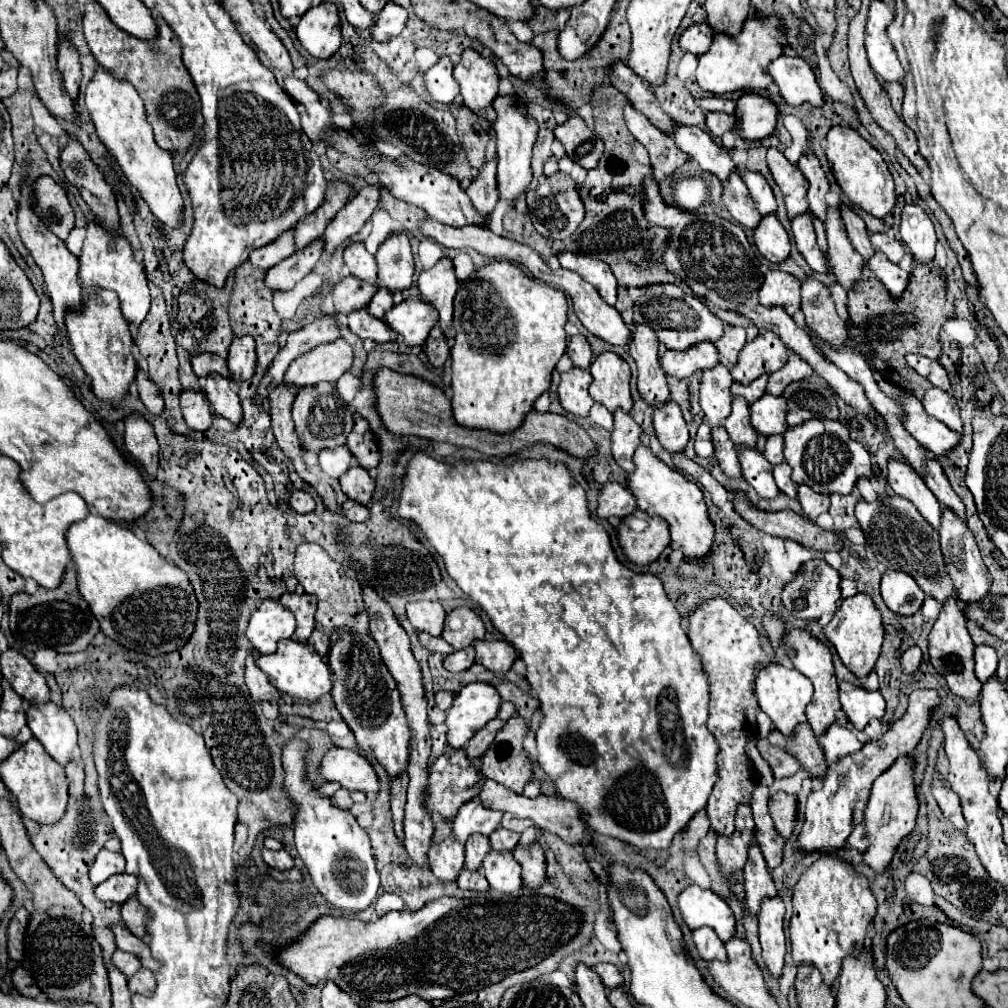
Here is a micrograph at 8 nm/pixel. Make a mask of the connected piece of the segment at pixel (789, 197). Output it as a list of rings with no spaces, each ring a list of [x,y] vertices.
[[[770,147],[766,159],[768,159],[768,167],[770,167],[770,173],[772,173],[776,185],[782,189],[786,209],[788,209],[788,217],[794,219],[796,215],[800,215],[808,209],[808,199],[806,199],[808,179],[778,149]]]

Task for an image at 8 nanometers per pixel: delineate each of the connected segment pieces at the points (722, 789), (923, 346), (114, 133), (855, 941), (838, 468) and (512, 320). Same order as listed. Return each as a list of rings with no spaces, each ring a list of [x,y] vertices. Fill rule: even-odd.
[[[722,597],[708,599],[696,611],[690,613],[690,643],[692,649],[700,655],[702,669],[710,681],[710,717],[708,729],[718,741],[720,753],[716,755],[718,765],[718,781],[708,799],[708,815],[710,827],[718,831],[718,835],[732,835],[734,831],[734,815],[740,803],[748,803],[754,787],[758,785],[758,775],[754,765],[750,763],[744,745],[750,739],[752,729],[756,727],[756,695],[752,691],[754,667],[760,663],[770,665],[770,657],[760,649],[758,631],[752,623],[748,623],[738,611],[724,601]]]
[[[914,261],[908,289],[898,299],[894,299],[878,279],[858,281],[856,289],[848,293],[846,307],[852,321],[848,325],[850,339],[854,339],[856,343],[860,341],[872,343],[874,367],[904,391],[908,391],[908,385],[904,385],[906,371],[902,371],[906,367],[904,355],[912,351],[938,359],[942,353],[940,329],[948,319],[954,317],[954,303],[948,301],[946,297],[946,283],[942,277],[944,277],[942,271],[934,263]]]
[[[98,67],[92,81],[86,87],[86,105],[96,125],[100,141],[114,155],[116,163],[122,167],[128,181],[140,191],[142,199],[148,203],[150,211],[168,227],[178,229],[182,221],[184,201],[176,185],[176,171],[172,155],[160,149],[154,141],[152,125],[146,119],[144,101],[128,81],[114,79],[108,71]]]
[[[822,853],[794,885],[794,915],[790,919],[790,943],[794,963],[814,963],[828,985],[840,975],[846,955],[852,955],[866,939],[868,925],[876,917],[876,899],[868,879],[850,861]]]
[[[808,421],[802,427],[788,427],[782,435],[770,435],[766,441],[764,457],[778,465],[784,461],[792,467],[792,481],[804,483],[820,493],[842,493],[848,495],[854,489],[854,483],[858,477],[870,477],[872,475],[872,463],[870,455],[864,449],[862,443],[850,439],[848,427],[840,421]],[[784,449],[784,453],[782,453]],[[870,471],[870,473],[868,473]]]
[[[492,261],[474,271],[460,283],[454,303],[456,339],[450,349],[452,357],[452,413],[454,421],[468,429],[486,429],[492,433],[516,431],[534,401],[548,391],[552,371],[566,353],[564,325],[568,303],[562,291],[528,277],[520,267],[508,261]]]

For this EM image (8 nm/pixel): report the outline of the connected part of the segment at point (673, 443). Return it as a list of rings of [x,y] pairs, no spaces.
[[[668,399],[662,407],[654,411],[654,429],[660,439],[660,443],[670,451],[684,451],[688,443],[688,427],[686,421],[682,419],[680,407]]]

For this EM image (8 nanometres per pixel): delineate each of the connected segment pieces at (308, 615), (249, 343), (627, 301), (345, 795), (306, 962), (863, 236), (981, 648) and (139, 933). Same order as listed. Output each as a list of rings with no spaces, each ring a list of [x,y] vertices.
[[[286,591],[280,597],[280,603],[294,613],[296,623],[298,623],[294,639],[304,643],[310,637],[310,633],[314,631],[316,599],[312,599],[312,595],[308,595],[308,593],[290,593],[290,591]]]
[[[234,337],[228,347],[228,369],[232,371],[232,377],[240,381],[248,381],[254,375],[256,367],[256,343],[254,337]]]
[[[618,287],[618,301],[615,304],[615,308],[622,313],[629,309],[633,305],[633,300],[628,296],[628,290],[626,288]]]
[[[338,789],[334,795],[332,795],[332,801],[342,807],[342,809],[350,809],[352,807],[352,799],[350,799],[350,791],[348,789]]]
[[[522,895],[504,901],[486,897],[440,897],[428,901],[420,911],[392,911],[372,923],[324,915],[316,919],[294,943],[278,949],[274,961],[302,977],[312,987],[334,981],[358,1003],[394,1001],[406,995],[420,995],[422,999],[434,1001],[484,989],[512,973],[538,965],[558,947],[574,939],[580,927],[582,915],[578,909],[546,895]]]
[[[840,203],[840,213],[842,213],[842,219],[846,223],[846,231],[848,231],[852,245],[864,257],[864,261],[868,261],[868,257],[872,257],[872,253],[874,253],[874,247],[868,239],[868,231],[866,231],[862,217],[858,213],[854,213],[846,203]]]
[[[976,645],[974,649],[974,661],[976,661],[976,677],[984,683],[988,681],[998,667],[998,655],[996,649],[990,645]]]
[[[130,897],[126,903],[122,903],[122,919],[124,925],[140,939],[146,937],[146,917],[148,911],[142,907],[142,903],[136,897]]]

